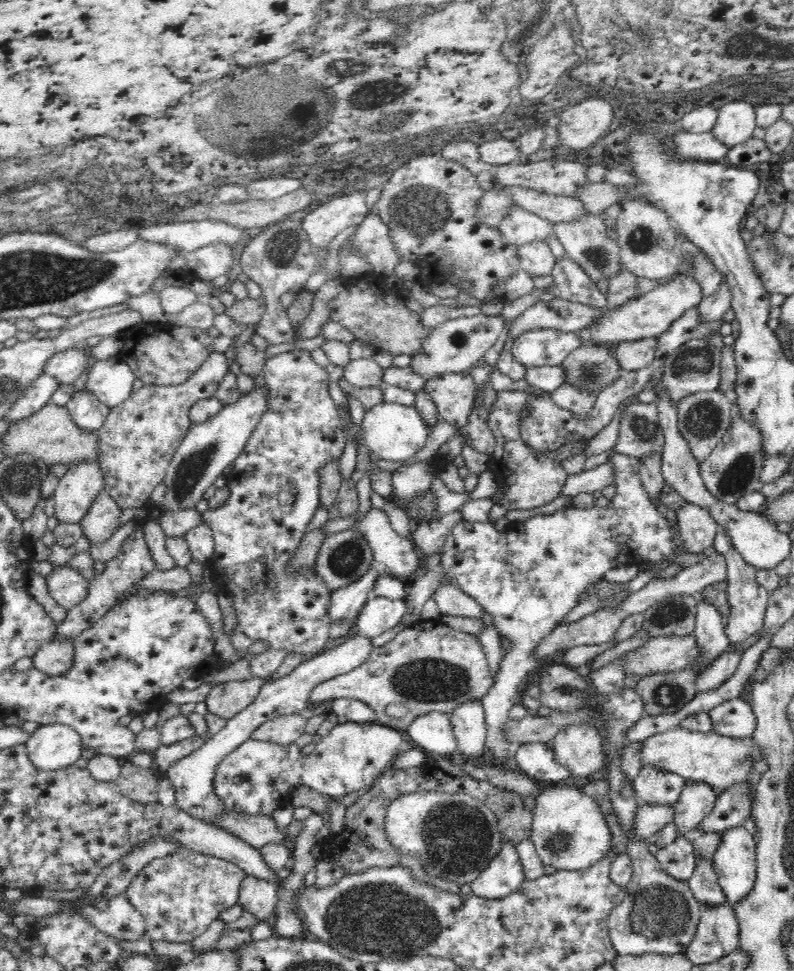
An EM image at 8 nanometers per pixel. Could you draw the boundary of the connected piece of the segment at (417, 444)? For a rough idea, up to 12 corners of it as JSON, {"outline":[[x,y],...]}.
{"outline":[[384,401],[366,410],[365,446],[402,462],[430,434],[415,405]]}

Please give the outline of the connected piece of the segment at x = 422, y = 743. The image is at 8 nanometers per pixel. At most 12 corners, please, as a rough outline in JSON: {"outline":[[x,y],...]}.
{"outline":[[450,716],[414,719],[405,737],[433,758],[457,754]]}

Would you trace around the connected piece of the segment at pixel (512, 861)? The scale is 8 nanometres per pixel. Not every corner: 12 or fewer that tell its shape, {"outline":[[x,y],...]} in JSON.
{"outline":[[515,846],[501,852],[469,883],[486,899],[520,888],[525,874]]}

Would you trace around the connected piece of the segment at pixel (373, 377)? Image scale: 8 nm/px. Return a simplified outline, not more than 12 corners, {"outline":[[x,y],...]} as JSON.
{"outline":[[370,358],[343,367],[353,387],[383,387],[384,368]]}

